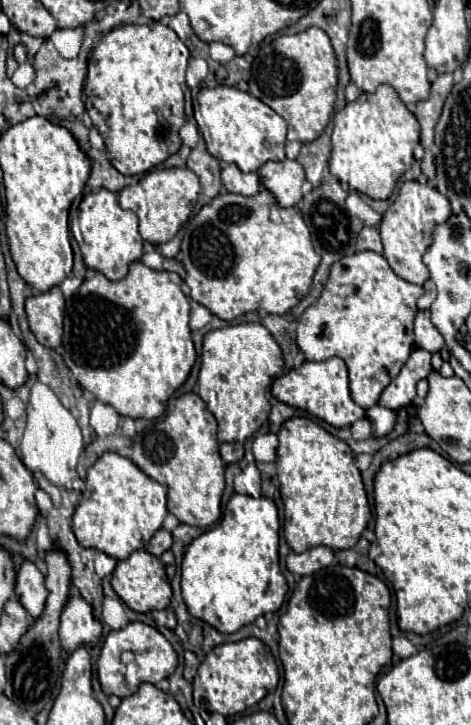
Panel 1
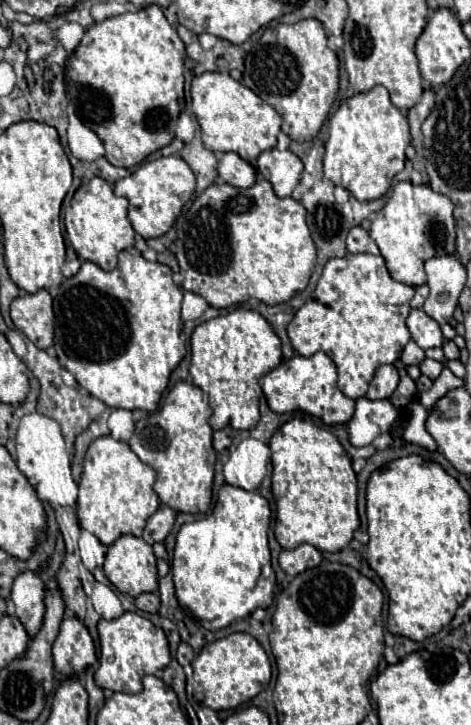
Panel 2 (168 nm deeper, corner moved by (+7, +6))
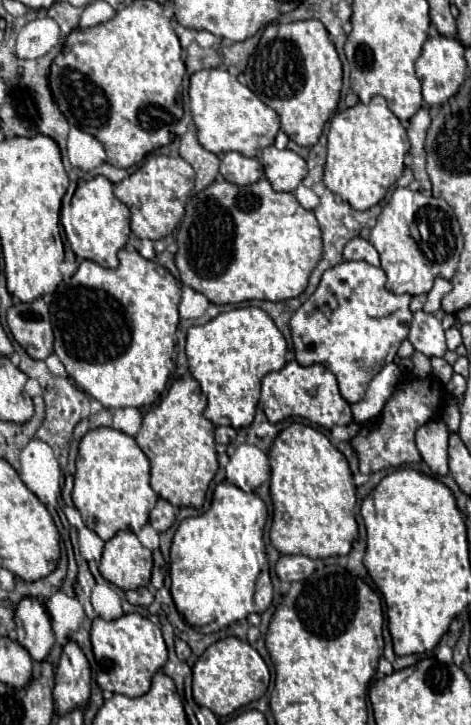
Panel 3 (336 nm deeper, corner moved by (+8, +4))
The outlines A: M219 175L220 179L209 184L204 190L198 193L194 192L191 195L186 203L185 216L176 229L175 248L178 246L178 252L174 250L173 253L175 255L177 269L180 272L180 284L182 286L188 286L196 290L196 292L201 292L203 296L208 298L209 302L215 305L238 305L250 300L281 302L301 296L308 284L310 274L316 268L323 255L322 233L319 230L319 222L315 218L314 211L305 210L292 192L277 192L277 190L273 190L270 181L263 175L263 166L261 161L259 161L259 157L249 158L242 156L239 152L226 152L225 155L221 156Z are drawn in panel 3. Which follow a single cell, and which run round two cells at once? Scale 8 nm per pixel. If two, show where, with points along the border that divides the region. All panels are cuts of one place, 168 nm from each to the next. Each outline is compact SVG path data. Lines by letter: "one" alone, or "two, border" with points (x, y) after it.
A: two, border (263, 176), (247, 185), (238, 185), (225, 178), (220, 178)

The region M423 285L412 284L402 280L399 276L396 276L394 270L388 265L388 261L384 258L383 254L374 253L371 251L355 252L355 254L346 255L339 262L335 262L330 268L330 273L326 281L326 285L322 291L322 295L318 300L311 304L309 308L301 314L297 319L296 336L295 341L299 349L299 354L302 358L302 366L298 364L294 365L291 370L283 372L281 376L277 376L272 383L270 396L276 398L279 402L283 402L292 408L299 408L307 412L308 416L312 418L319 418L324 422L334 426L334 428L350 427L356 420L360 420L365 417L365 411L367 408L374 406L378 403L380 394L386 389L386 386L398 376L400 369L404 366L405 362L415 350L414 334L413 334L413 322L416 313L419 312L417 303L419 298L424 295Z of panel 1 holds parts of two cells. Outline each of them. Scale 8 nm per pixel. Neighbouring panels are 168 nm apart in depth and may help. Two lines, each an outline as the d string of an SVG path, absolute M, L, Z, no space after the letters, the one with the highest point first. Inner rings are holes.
M371 251L346 255L330 268L322 295L297 319L295 341L302 360L318 362L338 357L346 363L350 397L364 411L378 403L380 394L398 376L415 350L413 322L419 312L417 303L424 295L423 285L396 276L383 254Z
M341 358L318 362L302 360L301 363L302 366L296 364L274 379L271 397L292 408L304 410L308 416L319 418L334 428L350 427L356 420L365 417L365 411L350 397L348 370Z

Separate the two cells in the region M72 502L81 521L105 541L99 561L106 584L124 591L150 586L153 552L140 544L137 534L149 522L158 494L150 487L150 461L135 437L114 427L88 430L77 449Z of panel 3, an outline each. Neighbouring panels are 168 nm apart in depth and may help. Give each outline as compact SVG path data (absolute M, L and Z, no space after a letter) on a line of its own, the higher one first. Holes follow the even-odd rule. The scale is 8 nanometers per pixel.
M98 426L88 430L77 449L72 502L81 521L104 541L119 530L138 534L149 522L158 494L150 487L150 461L135 437L114 427Z
M119 530L112 539L105 541L101 559L99 561L100 574L106 579L106 584L118 587L124 591L135 590L142 586L150 586L153 570L153 552L140 544L137 534L130 530Z

